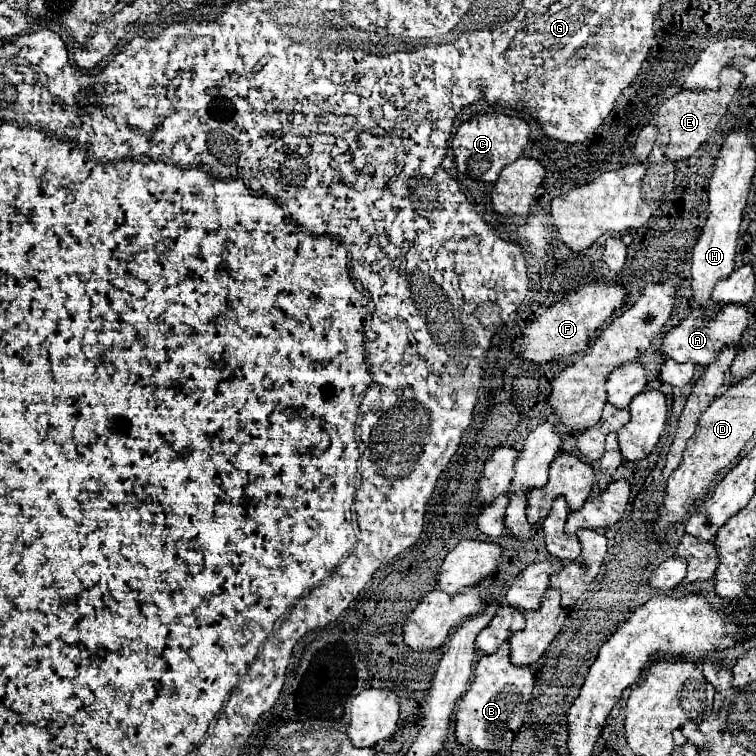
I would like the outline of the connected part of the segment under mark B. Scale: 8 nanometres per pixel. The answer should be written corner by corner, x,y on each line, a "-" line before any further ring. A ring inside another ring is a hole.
509,642
501,644
491,656
483,656
475,668
475,680
457,704
455,734
461,744
471,750
497,752
511,744
515,732
523,724
527,702
531,700
533,674
529,666
515,666
509,658

